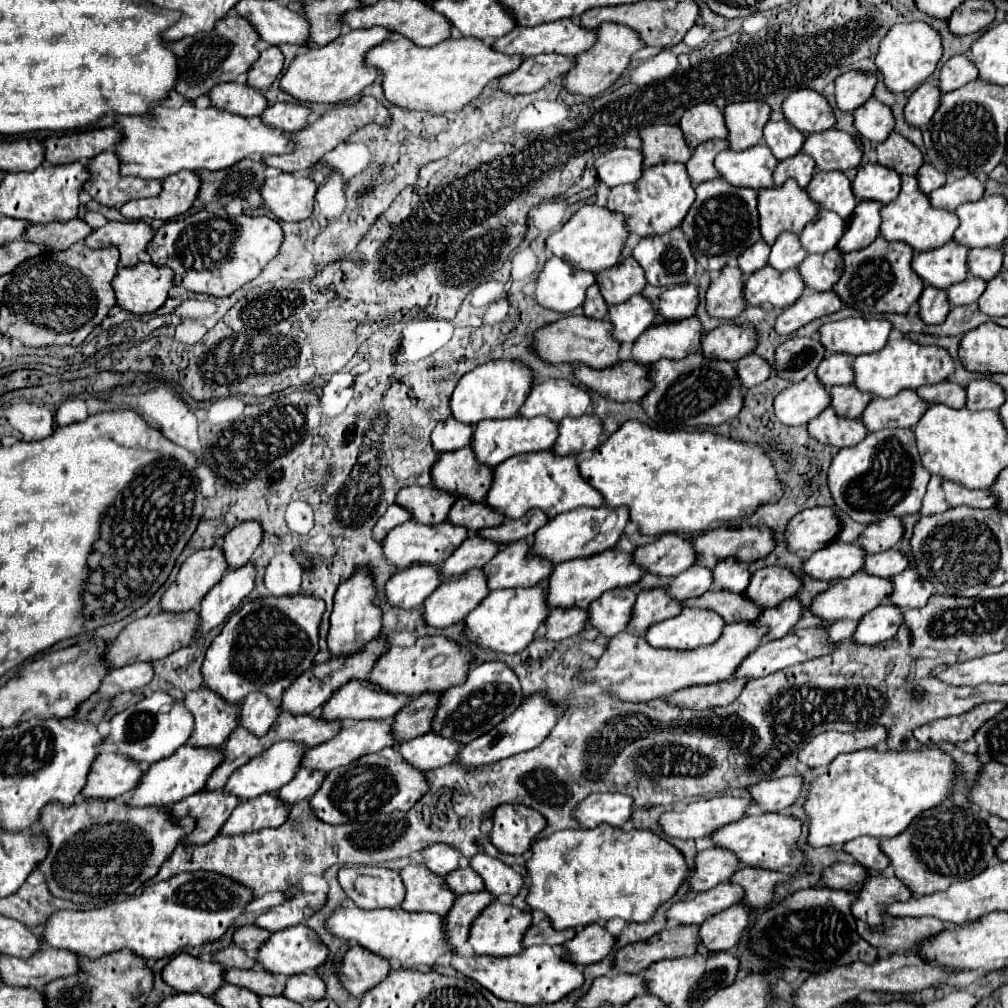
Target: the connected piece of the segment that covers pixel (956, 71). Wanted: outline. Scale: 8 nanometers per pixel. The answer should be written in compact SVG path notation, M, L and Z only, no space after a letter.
M954 55L940 69L938 89L942 93L950 93L950 91L956 91L958 87L974 81L976 77L978 77L978 69L968 61L968 57Z

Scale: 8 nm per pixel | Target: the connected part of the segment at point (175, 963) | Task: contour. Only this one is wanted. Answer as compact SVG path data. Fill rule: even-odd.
M190 953L176 955L162 971L164 981L178 993L202 993L212 997L224 983L226 969L216 961L202 961Z

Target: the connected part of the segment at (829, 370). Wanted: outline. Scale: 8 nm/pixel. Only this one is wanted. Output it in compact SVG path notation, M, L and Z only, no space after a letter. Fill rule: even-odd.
M834 353L830 357L824 357L816 369L816 377L826 389L832 389L834 385L850 385L854 375L850 369L848 355Z

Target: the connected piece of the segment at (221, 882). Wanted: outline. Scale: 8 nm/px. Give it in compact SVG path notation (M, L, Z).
M208 871L178 873L122 903L108 903L92 911L56 911L44 925L42 937L56 949L70 949L88 959L120 949L132 949L144 959L164 959L178 949L222 939L234 921L246 913L252 899L252 889L232 877Z

